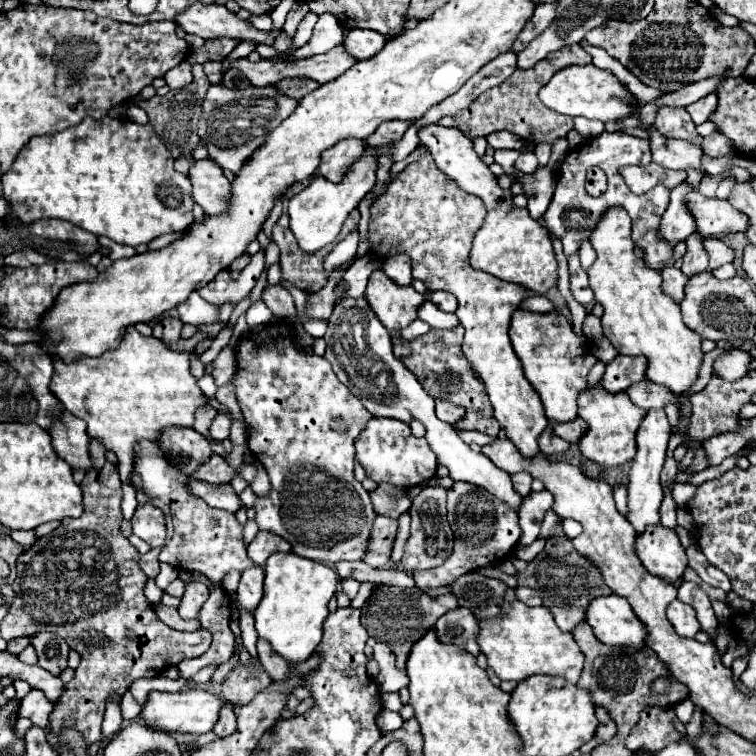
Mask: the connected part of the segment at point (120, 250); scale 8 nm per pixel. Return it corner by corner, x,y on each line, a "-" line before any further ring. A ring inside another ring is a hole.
110,239
110,259
115,261
121,258
128,258
136,255
136,250
133,247
115,243

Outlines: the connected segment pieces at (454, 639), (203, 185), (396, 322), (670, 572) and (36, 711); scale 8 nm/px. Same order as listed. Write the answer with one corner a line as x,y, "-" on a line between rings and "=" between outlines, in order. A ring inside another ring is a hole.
456,609
446,615
442,615
436,623
436,635
442,643
458,645
462,651
472,653
474,657
480,653
476,645
476,635
478,635
478,621
470,613
470,609
=
210,157
194,161
188,171
192,181
192,197
198,205
202,205
204,213
218,215
226,211
226,197
230,195
230,181
224,177
222,167
214,163
=
382,271
372,273
366,287
366,299
388,331
408,327
418,317
418,307
424,303
424,295
414,287
398,287
=
652,525
636,539
636,553
654,577
666,583
682,583
684,571
688,567
688,557
680,545
676,533
664,525
=
32,689
21,701
20,717
28,717
34,725
42,727
44,733
50,733
48,715
54,707
46,698
43,691

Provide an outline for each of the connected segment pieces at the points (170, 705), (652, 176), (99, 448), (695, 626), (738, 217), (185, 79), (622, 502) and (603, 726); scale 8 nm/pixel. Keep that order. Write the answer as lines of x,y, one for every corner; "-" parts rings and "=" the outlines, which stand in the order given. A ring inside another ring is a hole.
184,689
184,691
178,691
178,693
150,693
148,697
148,703
142,707
142,719
146,725
152,725
156,729
162,729
162,731
168,731
168,733
194,733
194,735
200,735
200,733
208,733
214,729
214,725
218,723
218,717
220,717
220,709
230,705
230,701
210,693
210,691
204,691
204,689
=
650,163
648,167
622,167
622,177
634,193
646,193
658,183
668,189
674,189
676,185
686,181
684,171
670,171
656,163
=
94,439
92,443
90,443
90,457
92,457
92,461
94,461
94,465
92,465
92,469
102,469
102,465
106,463
104,461
104,453
106,453
106,449
104,449
104,445
98,441
98,439
=
674,599
668,609
668,621
676,629
676,633
680,633
682,637
688,637
688,639
692,639
700,631
700,623
696,619
694,609
678,599
=
698,191
686,197
686,209
694,213
696,231
704,237
724,237
728,233
744,233
748,219
736,211
726,199
706,199
=
182,61
182,65
176,65
166,73
166,85
170,89
182,89
186,87
194,77
192,77
192,65
188,61
=
618,485
614,489
614,499
616,499
616,507
622,515
628,515
628,507
626,507
626,501
628,501
628,495
626,495
626,485
=
596,707
596,715
598,715
598,719
600,719
600,725
598,725
598,729
596,729
594,739
580,747
580,751
582,751
582,753
590,753
596,745
610,741
610,739
614,737
614,733
616,733
616,723
614,723
614,719
606,713
606,709

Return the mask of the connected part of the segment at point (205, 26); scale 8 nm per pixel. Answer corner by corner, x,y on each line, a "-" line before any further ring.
190,5
186,13
180,13
174,23
182,27
186,33
198,35
202,39
212,37
240,37
240,39
254,39
264,45
272,45
274,39
270,33
254,29
248,21
230,13
224,5

